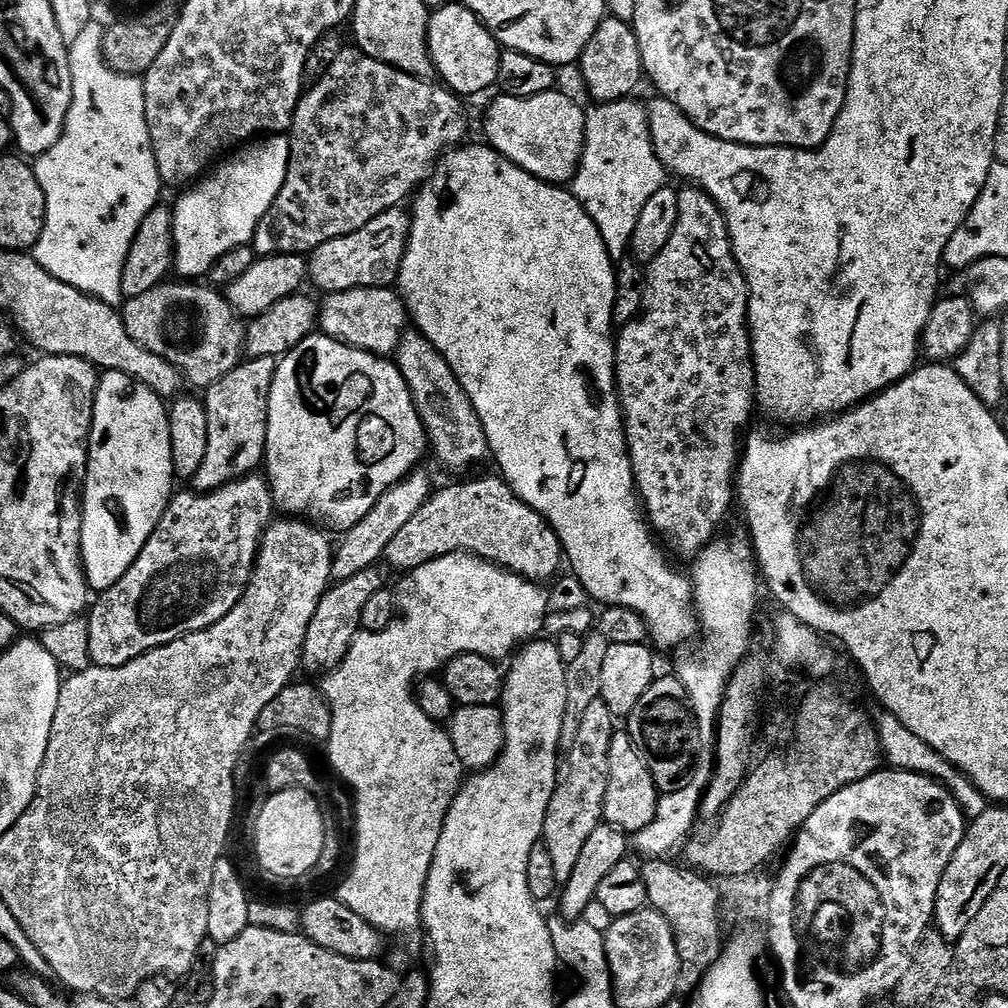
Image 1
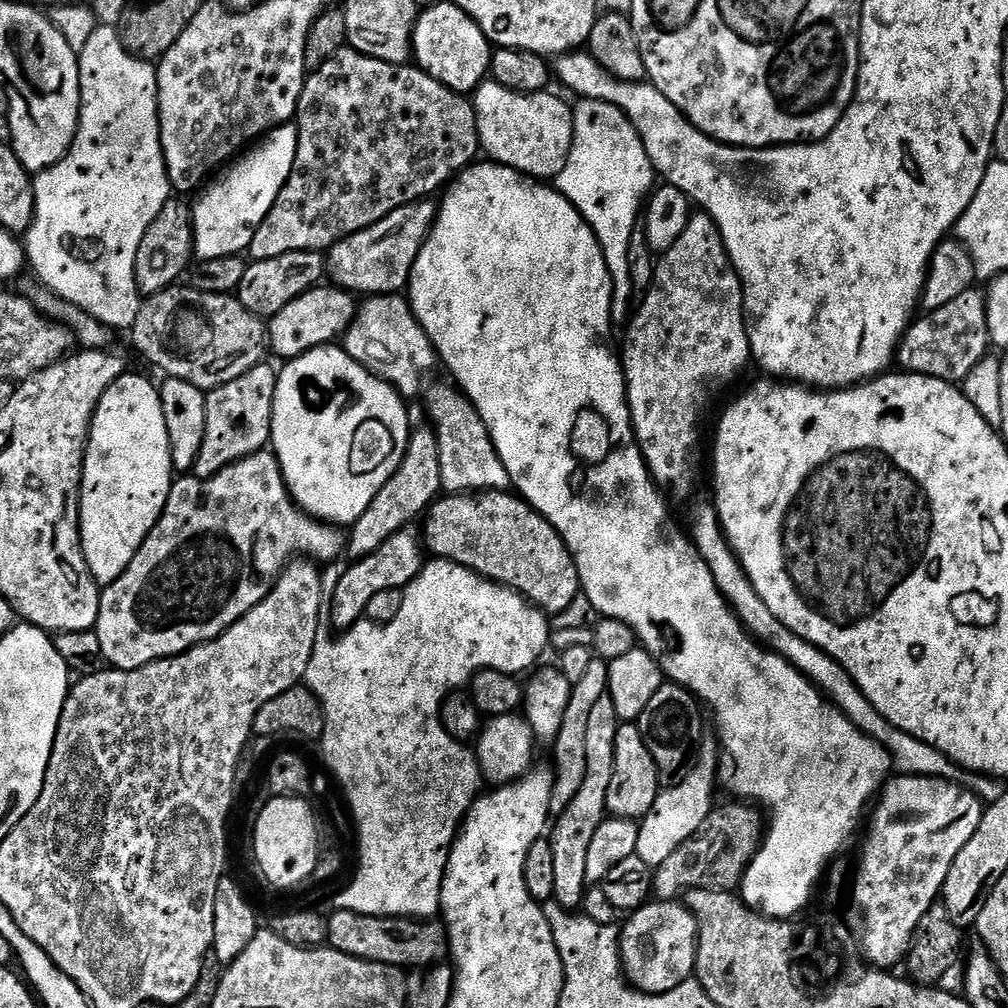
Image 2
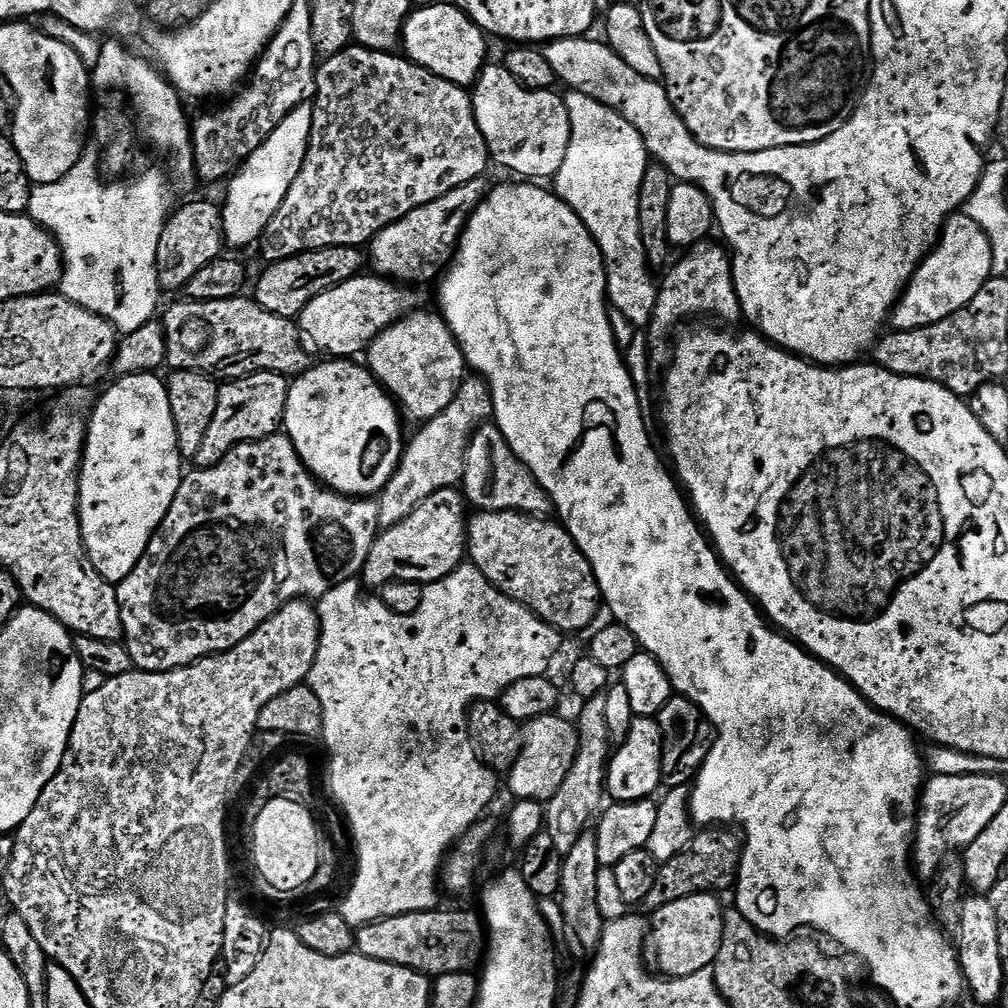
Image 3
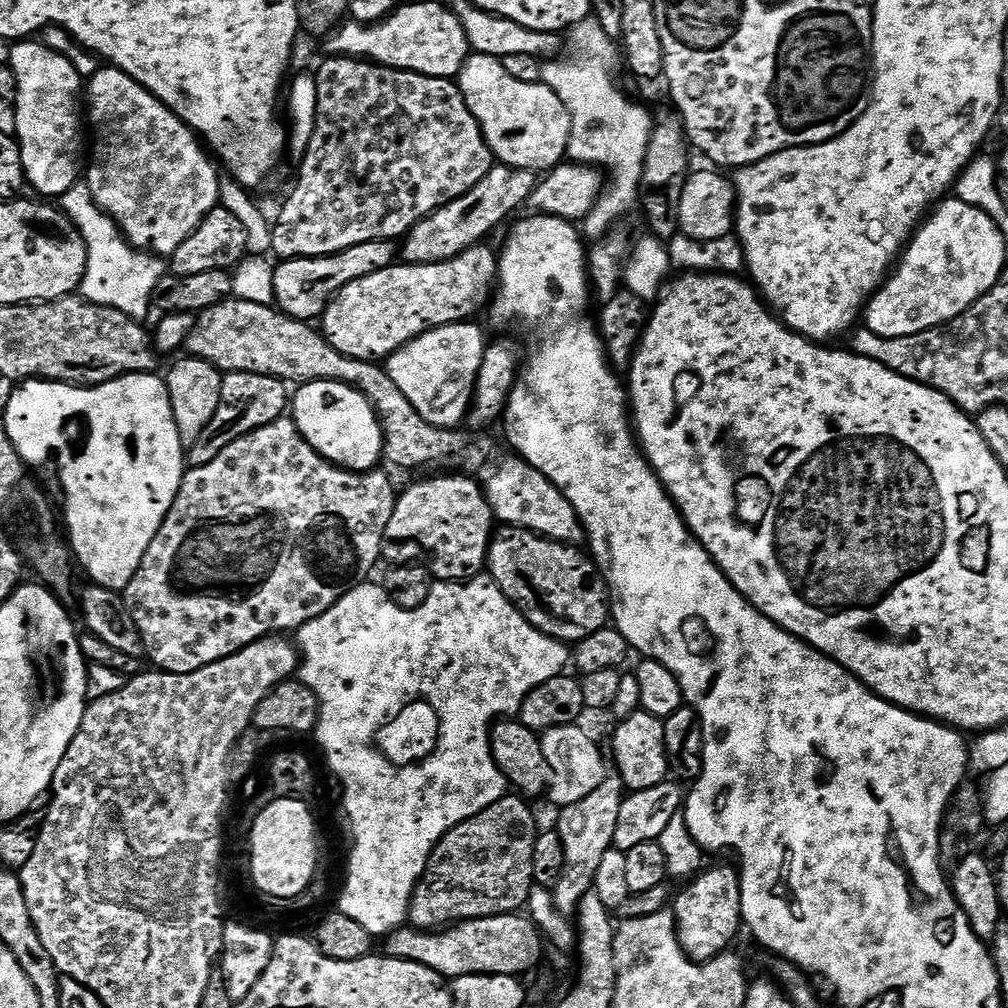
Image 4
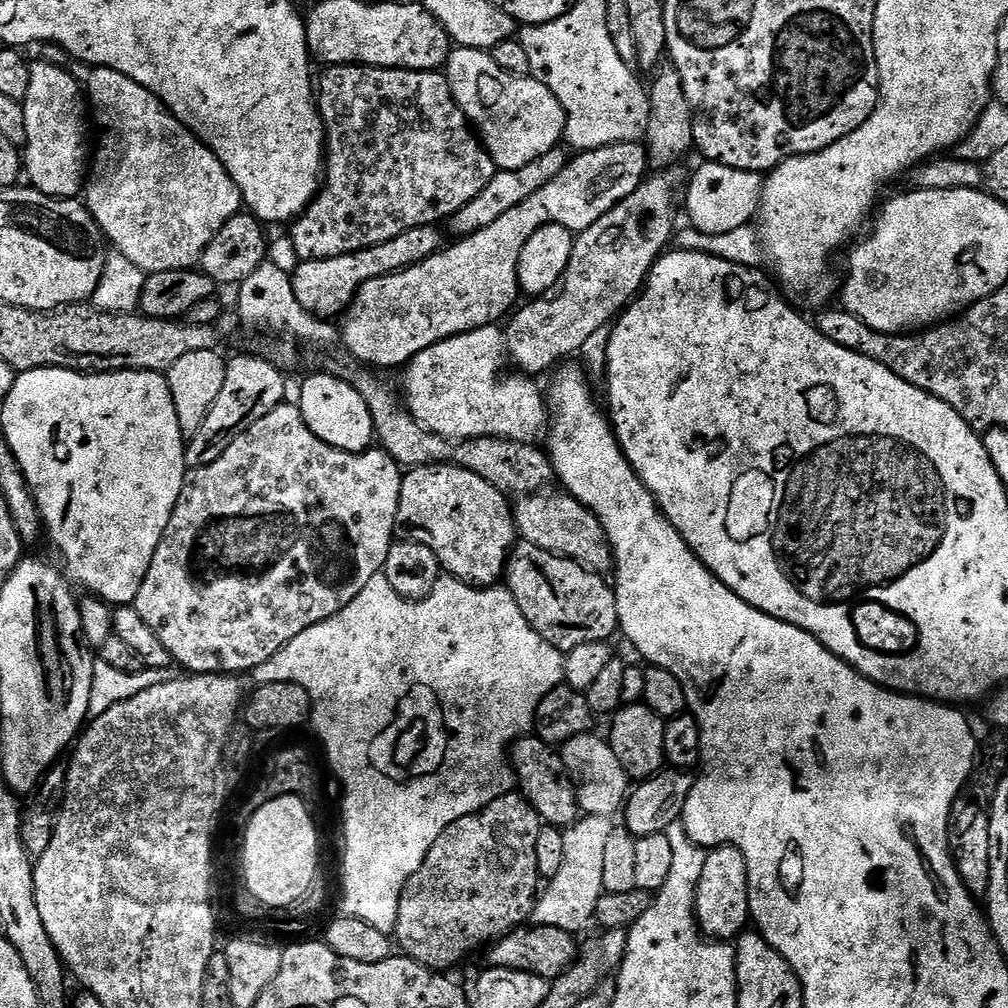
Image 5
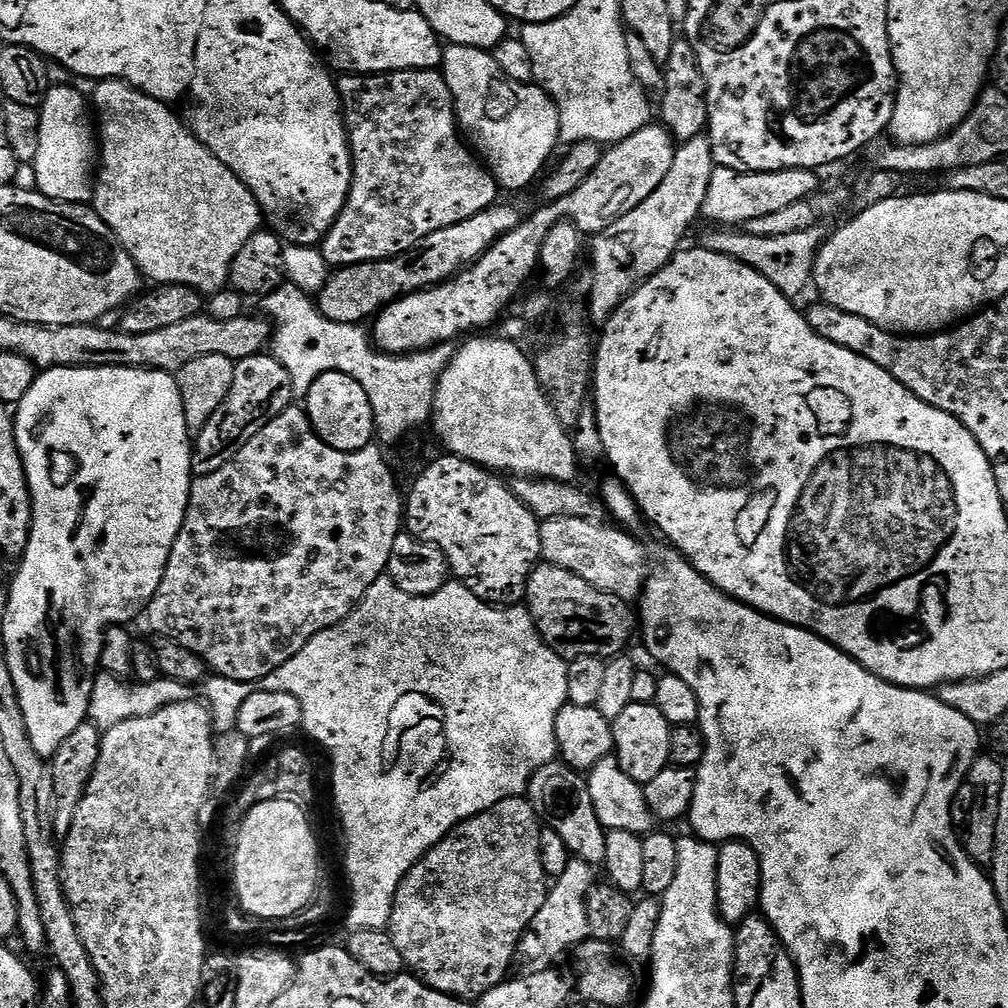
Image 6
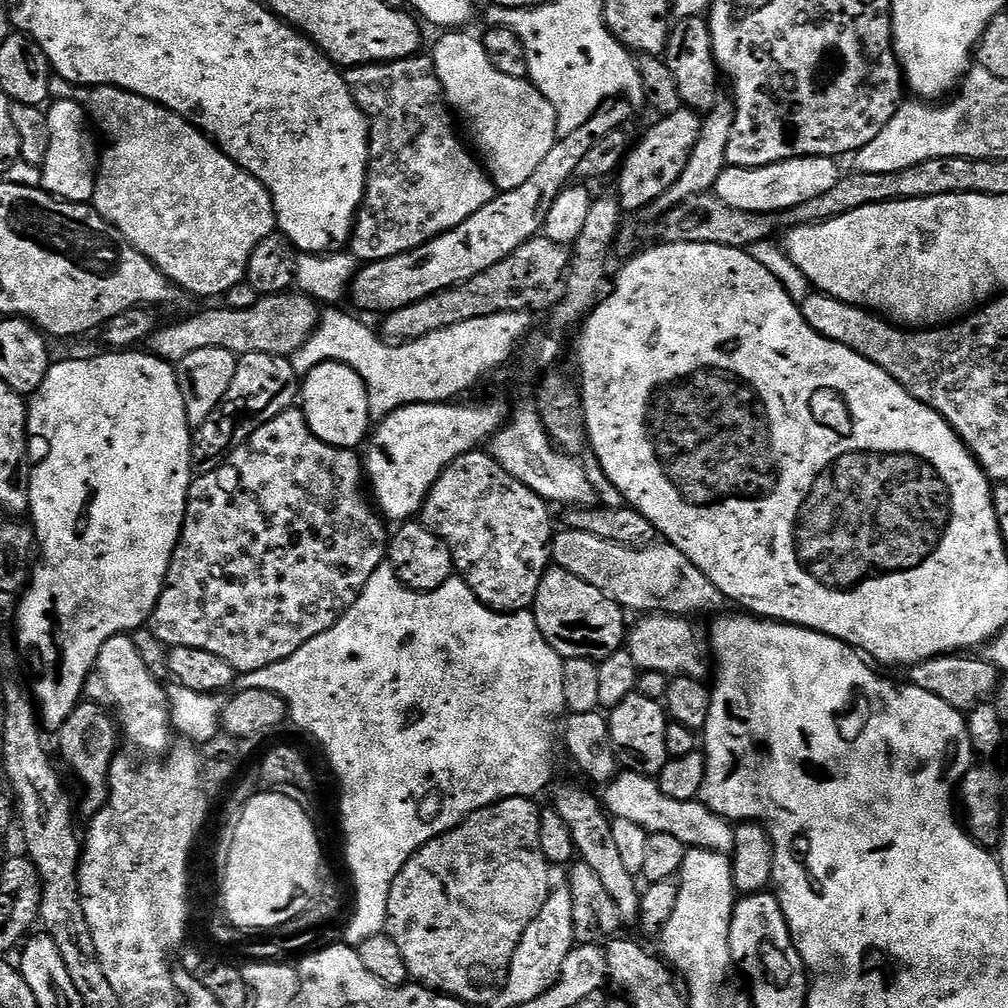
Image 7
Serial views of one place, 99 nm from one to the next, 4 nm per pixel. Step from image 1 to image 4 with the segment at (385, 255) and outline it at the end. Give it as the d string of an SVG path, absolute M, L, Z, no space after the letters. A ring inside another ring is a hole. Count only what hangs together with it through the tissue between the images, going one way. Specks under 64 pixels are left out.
M497 163L462 198L442 206L422 222L418 222L408 231L402 240L402 260L405 264L437 264L446 262L466 250L477 247L511 212L516 212L527 205L530 194L538 183L537 173L525 168L509 168ZM404 244L404 248L403 248Z

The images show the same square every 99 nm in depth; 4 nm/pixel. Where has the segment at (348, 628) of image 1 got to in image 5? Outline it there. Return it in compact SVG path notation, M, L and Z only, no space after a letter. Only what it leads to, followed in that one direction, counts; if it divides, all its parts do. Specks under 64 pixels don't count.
M423 464L420 468L414 468L404 472L396 526L401 537L418 542L422 546L430 546L430 550L434 550L434 554L438 558L441 569L451 579L460 580L464 584L471 584L473 588L490 588L499 585L502 577L505 575L506 565L518 544L516 517L509 497L505 496L503 492L500 492L494 486L490 486L490 482L486 482L486 478L478 478L478 474L474 474L465 468L459 468L457 464Z

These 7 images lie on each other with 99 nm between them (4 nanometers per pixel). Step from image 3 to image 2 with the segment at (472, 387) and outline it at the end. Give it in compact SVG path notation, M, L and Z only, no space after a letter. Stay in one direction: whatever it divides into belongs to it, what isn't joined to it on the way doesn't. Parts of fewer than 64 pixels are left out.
M425 426L417 432L415 429L409 435L408 445L398 470L394 470L390 482L386 482L386 486L378 490L366 514L362 514L362 518L358 518L356 523L351 525L346 552L349 557L352 555L353 561L374 554L374 550L378 550L378 546L382 546L386 538L390 538L395 532L405 531L415 516L423 517L432 507L442 492L442 462L438 460L438 450L438 438L431 427Z

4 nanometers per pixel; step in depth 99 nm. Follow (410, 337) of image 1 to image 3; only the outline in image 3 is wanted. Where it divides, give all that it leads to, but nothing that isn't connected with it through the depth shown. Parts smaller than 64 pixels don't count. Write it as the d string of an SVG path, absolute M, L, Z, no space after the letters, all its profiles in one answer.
M495 423L481 424L468 444L462 481L464 499L473 509L486 512L525 512L528 516L547 517L553 511L552 502L542 486L521 464L514 450Z

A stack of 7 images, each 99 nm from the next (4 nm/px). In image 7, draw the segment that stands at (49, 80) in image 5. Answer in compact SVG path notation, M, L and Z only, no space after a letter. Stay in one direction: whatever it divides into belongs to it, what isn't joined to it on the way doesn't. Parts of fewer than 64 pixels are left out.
M60 100L54 104L47 109L50 150L42 165L42 187L57 200L64 200L68 204L89 203L96 189L98 171L98 140L90 127L89 113L81 101L79 104L76 100Z

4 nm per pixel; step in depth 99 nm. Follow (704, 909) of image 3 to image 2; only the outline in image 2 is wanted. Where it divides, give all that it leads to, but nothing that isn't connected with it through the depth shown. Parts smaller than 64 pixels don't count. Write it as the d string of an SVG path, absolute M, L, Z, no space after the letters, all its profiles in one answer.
M676 900L643 904L620 928L620 967L624 979L639 992L666 994L693 979L698 954L698 924L694 914Z

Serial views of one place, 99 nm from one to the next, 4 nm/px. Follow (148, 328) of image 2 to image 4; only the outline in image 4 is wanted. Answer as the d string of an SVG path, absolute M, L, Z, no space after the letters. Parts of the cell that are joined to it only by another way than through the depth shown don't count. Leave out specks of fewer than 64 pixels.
M229 298L196 316L196 325L194 330L190 330L184 348L189 357L210 362L225 374L257 372L275 380L296 380L297 385L312 380L333 380L358 389L370 402L380 423L384 435L383 459L389 460L396 468L428 468L431 464L445 464L448 467L445 469L460 474L477 474L489 467L492 444L484 437L487 435L464 434L456 428L439 428L426 422L426 418L410 406L410 398L394 386L394 378L390 378L387 367L371 360L355 360L334 350L334 346L326 342L323 331L316 329L315 332L312 328L315 327L311 323L293 320L275 307Z

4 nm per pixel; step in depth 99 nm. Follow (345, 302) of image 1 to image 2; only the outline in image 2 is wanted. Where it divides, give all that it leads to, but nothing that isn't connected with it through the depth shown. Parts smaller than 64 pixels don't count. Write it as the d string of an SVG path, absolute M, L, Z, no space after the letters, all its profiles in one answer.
M400 294L367 297L359 305L356 319L344 333L342 347L354 362L385 380L405 398L418 395L420 387L422 392L424 379L438 364L435 346L413 314L411 304Z

